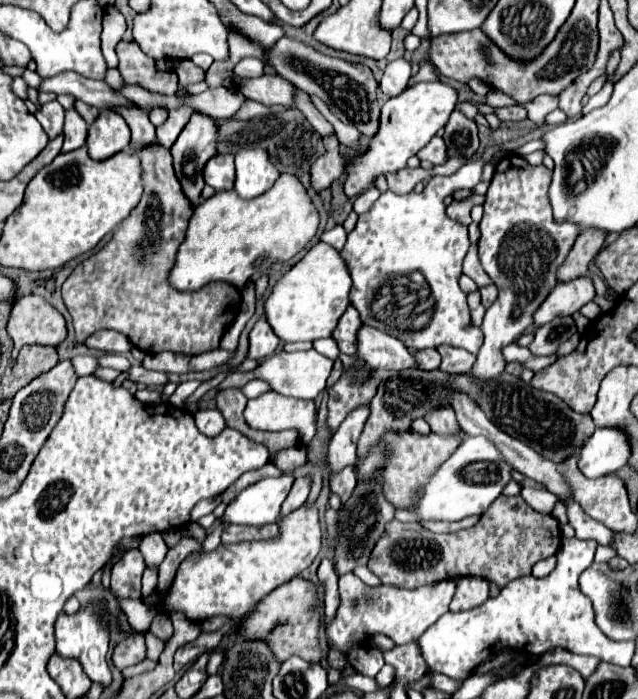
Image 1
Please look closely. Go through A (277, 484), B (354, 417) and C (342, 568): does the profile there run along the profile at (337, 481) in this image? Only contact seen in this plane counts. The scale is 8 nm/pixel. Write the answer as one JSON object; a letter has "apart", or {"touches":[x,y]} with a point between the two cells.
{"A":"apart","B":{"touches":[342,468]},"C":{"touches":[351,493]}}

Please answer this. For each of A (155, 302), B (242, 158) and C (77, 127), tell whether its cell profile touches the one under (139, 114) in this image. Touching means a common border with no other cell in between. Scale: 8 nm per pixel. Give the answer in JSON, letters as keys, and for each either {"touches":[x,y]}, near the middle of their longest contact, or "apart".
{"A":{"touches":[142,145]},"B":"apart","C":"apart"}

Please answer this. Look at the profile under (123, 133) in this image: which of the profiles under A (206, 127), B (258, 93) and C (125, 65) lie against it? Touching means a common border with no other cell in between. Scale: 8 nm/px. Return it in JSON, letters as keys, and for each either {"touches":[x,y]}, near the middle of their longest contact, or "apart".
{"A":"apart","B":"apart","C":"apart"}

